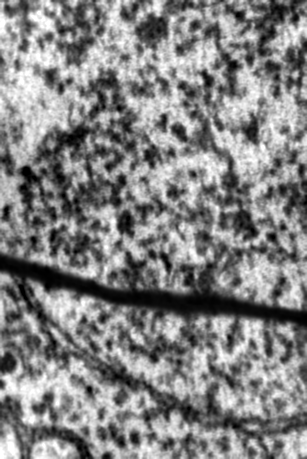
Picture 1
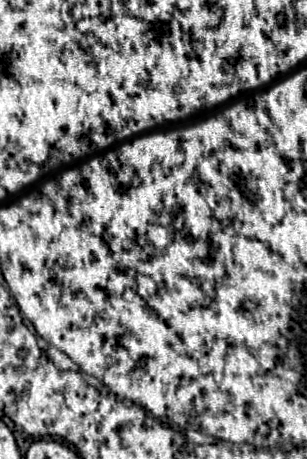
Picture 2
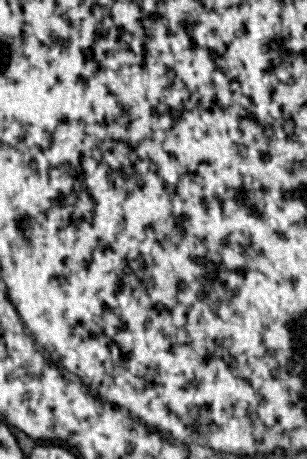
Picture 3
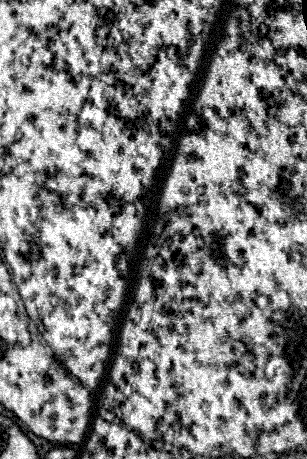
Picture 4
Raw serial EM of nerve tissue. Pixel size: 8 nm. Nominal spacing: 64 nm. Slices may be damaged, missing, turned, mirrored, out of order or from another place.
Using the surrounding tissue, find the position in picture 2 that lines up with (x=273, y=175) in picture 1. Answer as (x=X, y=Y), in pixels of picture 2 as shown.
(x=274, y=142)

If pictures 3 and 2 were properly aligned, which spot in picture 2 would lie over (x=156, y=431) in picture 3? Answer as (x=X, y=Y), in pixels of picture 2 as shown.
(x=153, y=422)

